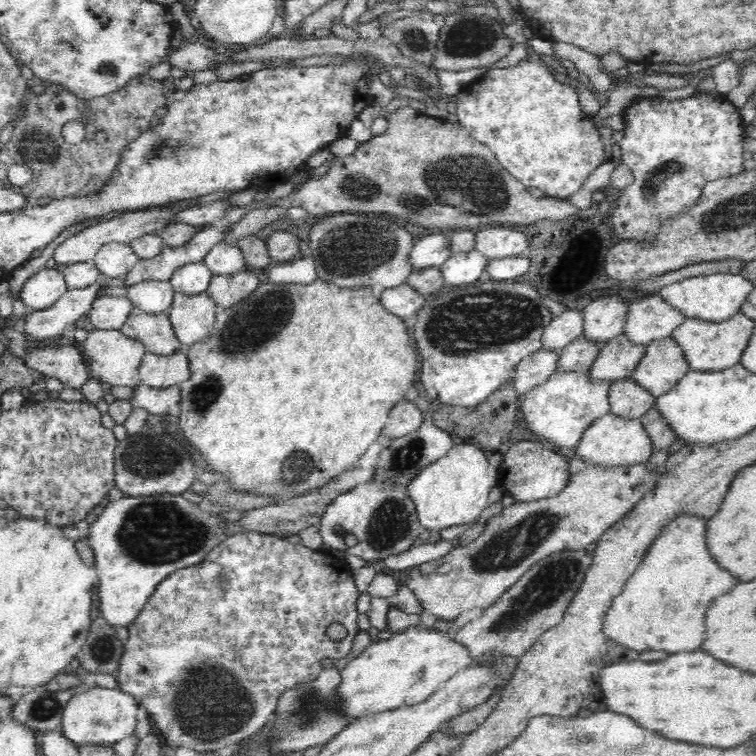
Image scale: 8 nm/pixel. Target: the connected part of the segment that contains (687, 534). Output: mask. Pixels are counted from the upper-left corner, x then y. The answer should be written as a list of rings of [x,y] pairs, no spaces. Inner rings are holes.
[[[678,516],[672,524],[668,524],[658,540],[652,544],[644,555],[642,562],[626,581],[622,592],[613,598],[601,621],[601,630],[605,638],[624,646],[628,650],[640,654],[644,651],[664,651],[676,654],[682,651],[700,649],[706,640],[705,620],[708,607],[716,597],[724,595],[739,582],[728,571],[717,566],[705,544],[706,522],[704,518],[695,516]]]

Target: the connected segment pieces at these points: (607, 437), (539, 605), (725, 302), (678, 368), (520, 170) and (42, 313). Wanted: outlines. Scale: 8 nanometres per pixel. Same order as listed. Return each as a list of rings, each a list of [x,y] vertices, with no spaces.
[[[612,412],[595,420],[581,436],[580,442],[575,447],[575,455],[579,456],[586,465],[640,464],[641,461],[648,460],[649,456],[654,452],[652,441],[637,417],[616,416]]]
[[[584,549],[564,550],[544,557],[533,564],[494,604],[485,608],[479,618],[454,631],[456,640],[470,649],[472,664],[484,654],[522,658],[541,634],[560,624],[593,560],[594,555],[588,555]]]
[[[713,273],[709,276],[694,276],[669,284],[659,291],[659,296],[670,305],[674,305],[687,318],[700,318],[708,321],[723,321],[736,312],[747,302],[755,284],[736,273]]]
[[[665,337],[647,344],[647,352],[629,376],[655,397],[668,392],[690,371],[683,347],[675,338]]]
[[[516,65],[491,69],[458,94],[456,113],[460,126],[485,144],[516,180],[527,188],[542,190],[545,196],[566,199],[576,194],[586,178],[604,163],[606,149],[598,129],[594,128],[593,111],[582,110],[576,88],[534,70]]]
[[[95,283],[85,288],[68,289],[54,305],[42,310],[27,311],[27,315],[21,318],[19,330],[24,330],[24,334],[30,340],[46,341],[59,338],[68,324],[83,322],[82,318],[87,315],[92,308],[92,304],[100,297],[98,293],[100,293],[101,288],[103,287],[100,284]]]

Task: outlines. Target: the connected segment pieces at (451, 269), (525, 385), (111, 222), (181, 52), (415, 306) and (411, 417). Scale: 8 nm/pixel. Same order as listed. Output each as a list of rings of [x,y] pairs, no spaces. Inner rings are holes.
[[[472,248],[466,253],[452,254],[439,268],[444,284],[456,287],[480,279],[489,262],[478,250]]]
[[[541,348],[522,360],[512,378],[516,394],[522,398],[535,386],[546,382],[546,379],[558,371],[562,349]]]
[[[168,203],[159,207],[153,207],[146,211],[137,210],[136,212],[123,213],[118,217],[110,217],[106,221],[94,222],[92,225],[83,226],[79,230],[70,232],[61,243],[55,248],[52,263],[72,265],[93,260],[100,248],[108,243],[132,242],[135,238],[143,234],[158,233],[169,220],[179,211],[176,209],[166,209]]]
[[[202,40],[196,43],[186,43],[166,61],[170,63],[171,68],[175,66],[185,71],[197,71],[212,67],[216,62],[215,55],[213,46]]]
[[[402,284],[396,288],[384,290],[380,301],[388,312],[406,320],[407,317],[416,315],[416,312],[432,297],[434,295],[428,296],[418,293],[410,284]]]
[[[412,401],[396,404],[388,416],[388,422],[381,431],[384,436],[395,439],[414,432],[424,422],[422,411]]]

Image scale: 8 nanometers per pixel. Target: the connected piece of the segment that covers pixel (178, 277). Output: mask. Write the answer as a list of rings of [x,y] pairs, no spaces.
[[[201,262],[189,263],[178,268],[171,277],[171,286],[175,293],[201,294],[210,287],[214,276],[206,264]]]

